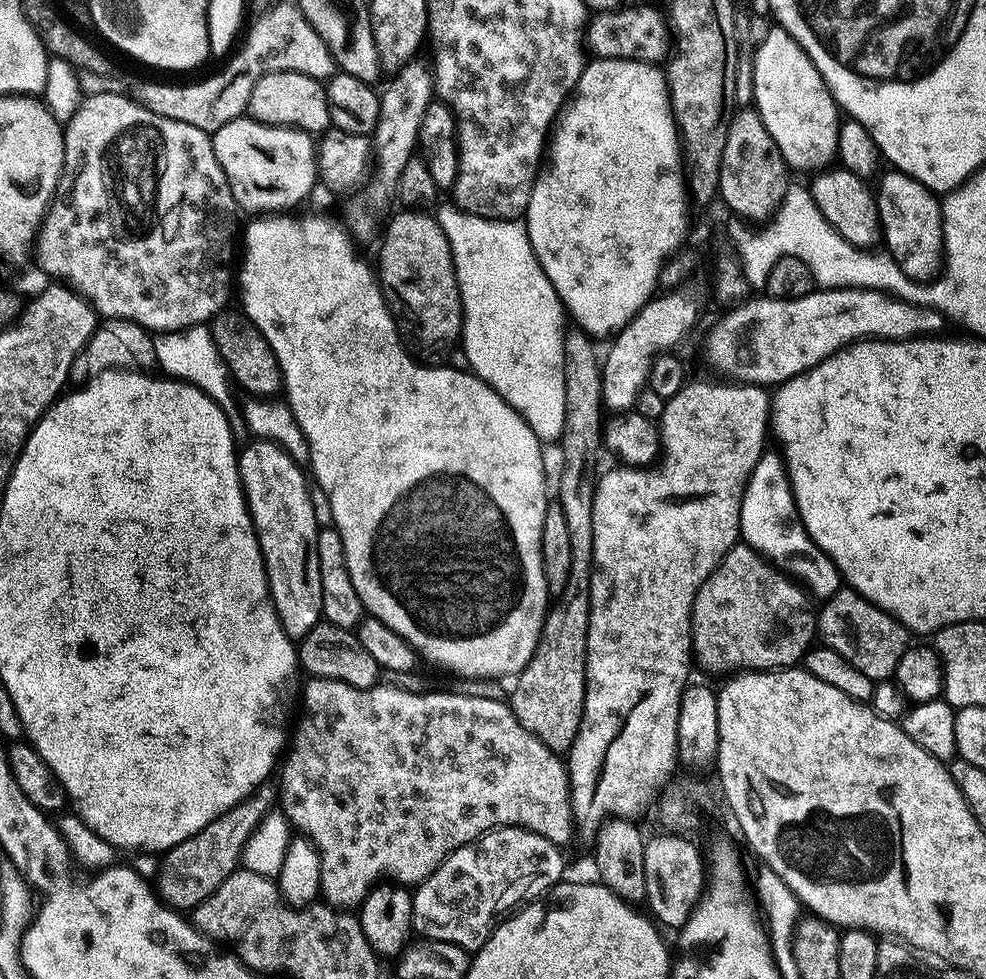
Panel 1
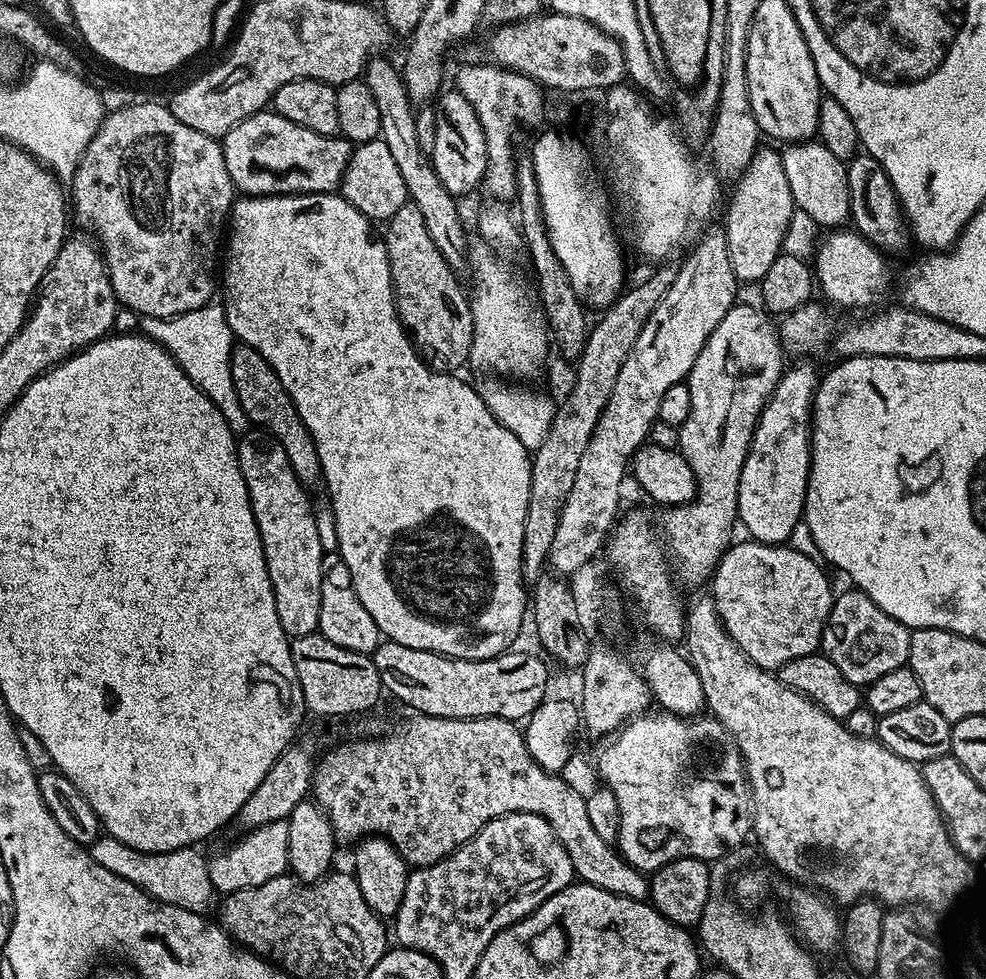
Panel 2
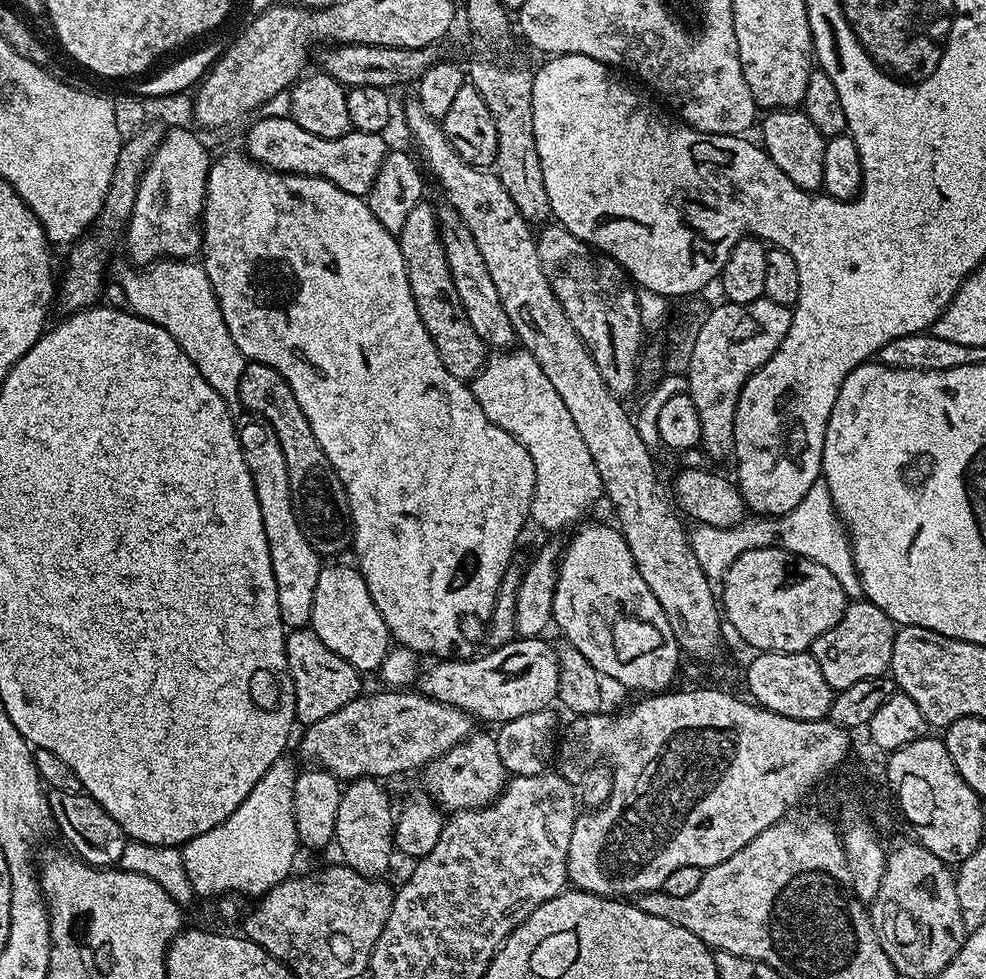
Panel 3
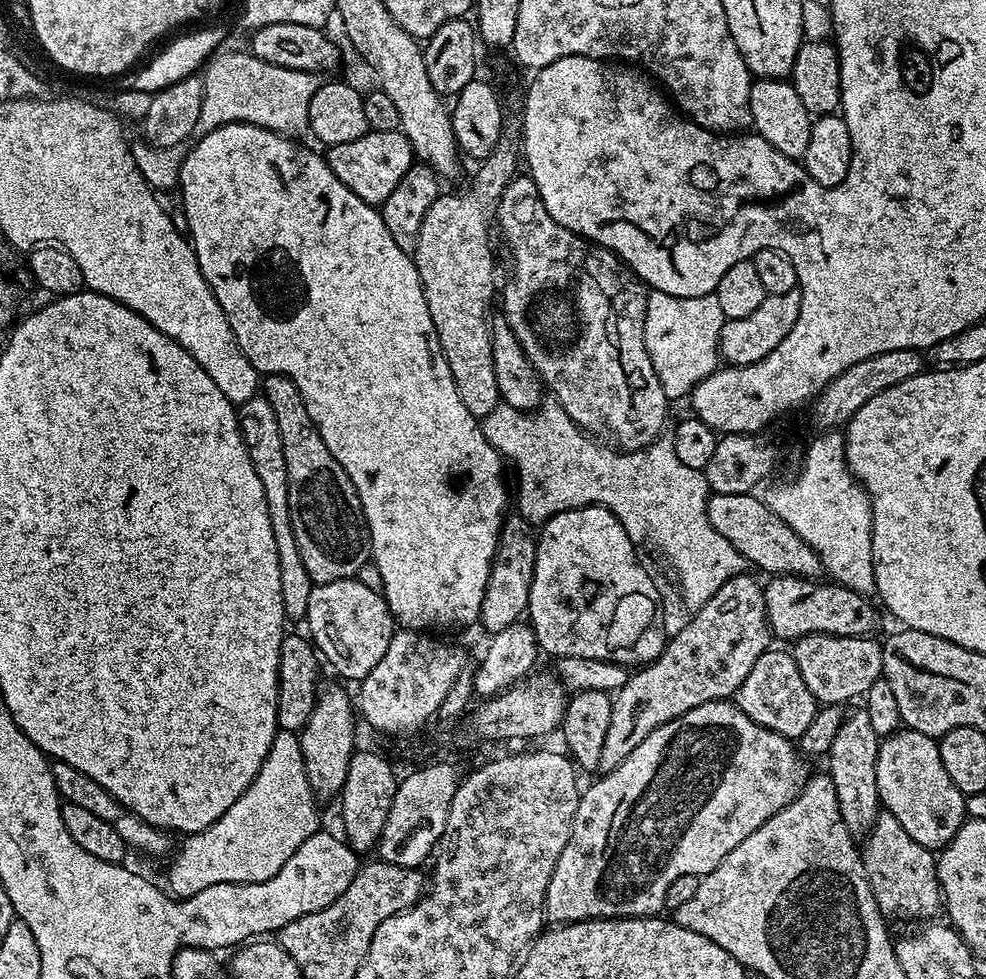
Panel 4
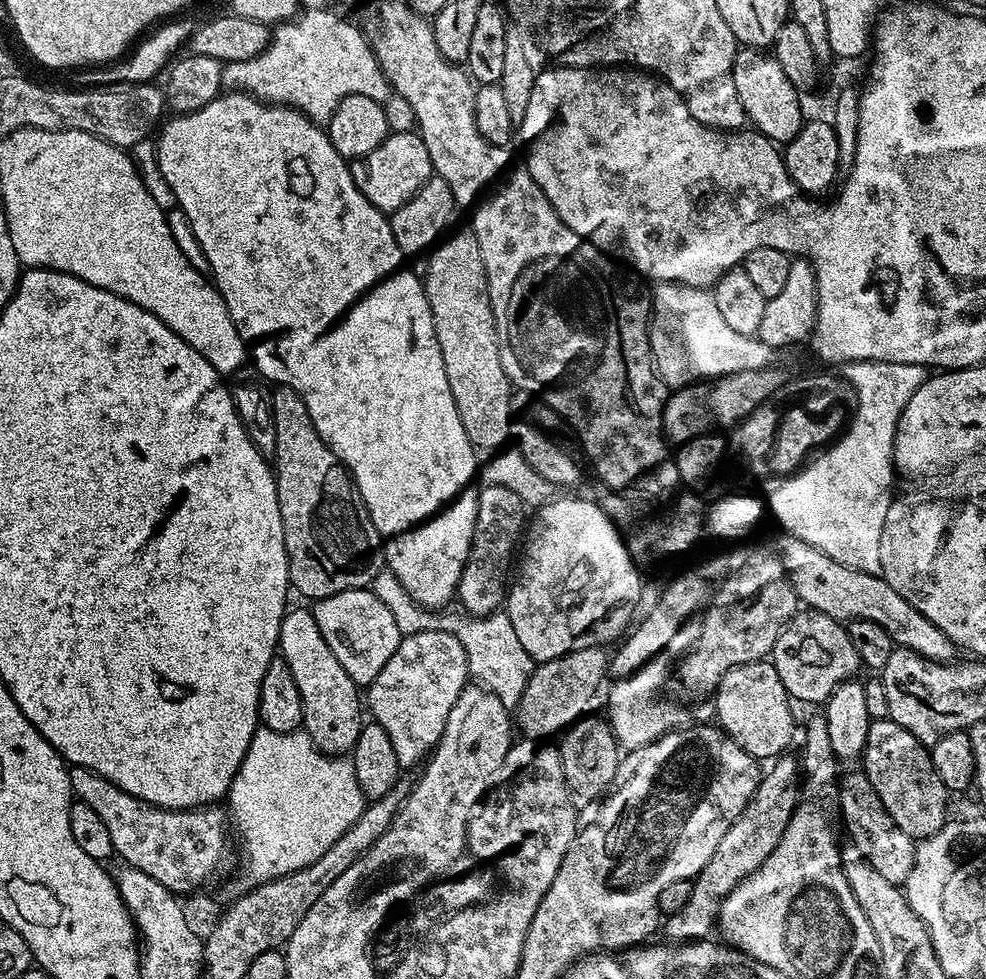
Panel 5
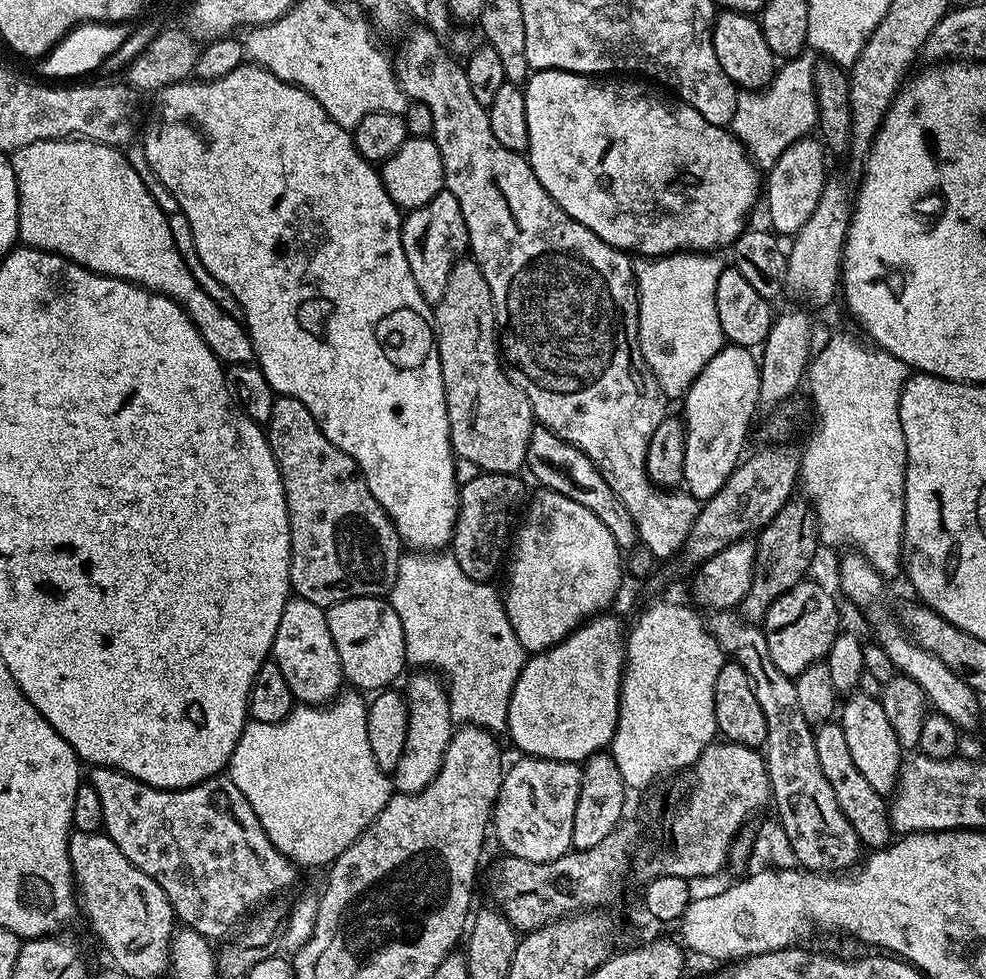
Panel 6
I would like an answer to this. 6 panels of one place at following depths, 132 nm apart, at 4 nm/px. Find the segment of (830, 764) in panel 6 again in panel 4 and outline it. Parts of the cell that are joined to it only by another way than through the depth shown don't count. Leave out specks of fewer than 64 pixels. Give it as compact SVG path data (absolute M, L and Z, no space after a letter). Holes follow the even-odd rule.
M880 810L871 830L862 844L864 876L885 917L897 916L900 920L928 922L942 908L940 879L936 877L937 857L933 849L922 846L906 834L902 822L886 810Z

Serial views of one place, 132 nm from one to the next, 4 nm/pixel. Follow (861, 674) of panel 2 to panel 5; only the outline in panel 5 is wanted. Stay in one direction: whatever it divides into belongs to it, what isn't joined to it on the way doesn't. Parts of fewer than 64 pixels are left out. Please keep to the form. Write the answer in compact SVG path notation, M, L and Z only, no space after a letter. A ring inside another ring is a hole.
M810 607L797 611L782 634L778 634L770 662L774 670L778 670L778 678L782 678L782 686L786 686L793 701L801 700L804 704L817 706L830 698L839 683L853 679L857 675L855 672L862 668L860 655L847 627L841 621L830 618L830 614L822 614Z

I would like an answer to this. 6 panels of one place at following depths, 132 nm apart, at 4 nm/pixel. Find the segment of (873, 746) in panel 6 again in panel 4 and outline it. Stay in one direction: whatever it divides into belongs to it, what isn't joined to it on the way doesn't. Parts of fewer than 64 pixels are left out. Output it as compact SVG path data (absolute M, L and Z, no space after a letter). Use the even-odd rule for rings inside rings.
M901 730L881 739L877 758L877 794L886 811L902 822L906 834L910 834L914 842L933 850L947 846L966 819L966 797L954 782L950 782L950 774L946 774L946 766L942 766L939 743L921 732Z

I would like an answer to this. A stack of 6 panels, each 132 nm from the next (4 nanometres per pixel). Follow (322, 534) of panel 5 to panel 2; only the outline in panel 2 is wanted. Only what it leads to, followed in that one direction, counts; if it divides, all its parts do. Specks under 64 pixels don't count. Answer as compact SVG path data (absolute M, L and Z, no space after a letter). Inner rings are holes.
M237 343L230 354L230 378L234 378L234 390L248 416L249 425L269 432L280 443L282 450L286 450L286 458L290 458L290 470L294 470L300 484L319 485L322 477L316 444L270 362L266 362L266 358L248 344Z

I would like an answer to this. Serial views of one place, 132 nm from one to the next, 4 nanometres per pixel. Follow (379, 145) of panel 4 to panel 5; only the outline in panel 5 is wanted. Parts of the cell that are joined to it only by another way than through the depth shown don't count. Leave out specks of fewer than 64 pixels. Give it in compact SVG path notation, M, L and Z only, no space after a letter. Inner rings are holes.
M419 131L393 132L382 142L382 146L374 146L370 154L351 161L354 186L378 211L391 214L398 210L418 192L420 187L434 175L430 162L430 150L426 150L426 142Z

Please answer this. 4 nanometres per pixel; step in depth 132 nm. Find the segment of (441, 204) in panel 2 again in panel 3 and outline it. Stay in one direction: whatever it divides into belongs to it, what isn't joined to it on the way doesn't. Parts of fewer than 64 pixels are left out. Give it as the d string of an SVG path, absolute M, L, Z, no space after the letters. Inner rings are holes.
M451 206L436 208L436 226L440 229L442 250L446 254L446 262L450 266L454 288L458 290L458 298L462 298L462 310L466 310L466 318L470 318L470 326L474 326L474 334L482 338L482 342L492 350L508 350L517 343L514 326L510 326L510 317L506 314L506 306L502 306L502 298L498 298L498 290L490 278L490 270L486 270L486 261L478 250L478 242L474 242L474 234L470 234L470 226L462 222L458 210Z

